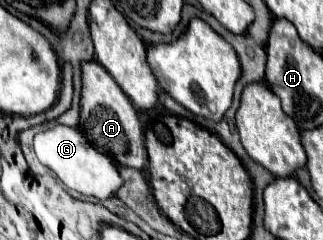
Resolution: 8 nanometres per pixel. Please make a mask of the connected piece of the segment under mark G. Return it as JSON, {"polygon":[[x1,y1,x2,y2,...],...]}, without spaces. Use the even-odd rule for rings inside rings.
{"polygon":[[56,125,48,131,42,131,34,137,34,153,38,157,38,161,46,167,50,167,58,179,86,195,86,197,96,197,96,199,110,199,116,195,116,191,122,187,122,177,118,173,118,165,116,161,112,161,112,157,96,151,88,139,82,135,80,129,76,127,66,127,66,125]]}

